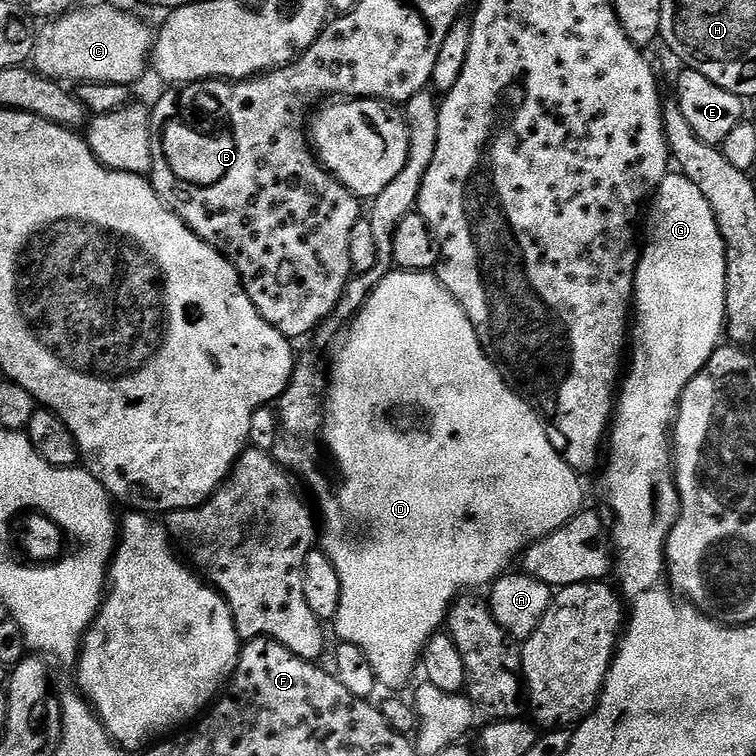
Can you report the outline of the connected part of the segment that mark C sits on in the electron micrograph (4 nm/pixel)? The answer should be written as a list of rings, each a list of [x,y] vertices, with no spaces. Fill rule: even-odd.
[[[77,7],[75,10],[64,13],[63,16],[58,16],[47,21],[48,24],[34,40],[34,51],[32,54],[31,63],[34,65],[35,71],[39,75],[48,77],[49,80],[57,82],[69,82],[68,80],[76,80],[75,82],[83,82],[85,84],[123,84],[125,86],[132,86],[135,80],[140,80],[144,76],[144,71],[149,71],[150,68],[150,53],[154,43],[153,33],[148,33],[148,28],[140,20],[135,20],[128,12],[119,12],[116,8],[83,8]]]

